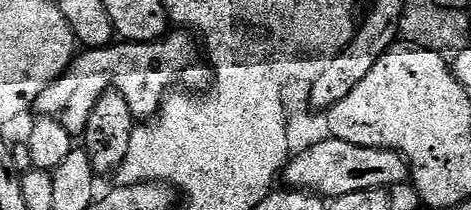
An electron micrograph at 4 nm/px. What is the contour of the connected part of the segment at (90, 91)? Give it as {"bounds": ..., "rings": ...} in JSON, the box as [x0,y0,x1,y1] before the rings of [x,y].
{"bounds":[37,30,212,134],"rings":[[[174,30],[160,40],[143,44],[114,42],[104,48],[79,51],[66,73],[53,80],[40,94],[37,111],[42,111],[39,113],[43,117],[59,120],[64,130],[82,134],[86,131],[92,106],[100,102],[104,93],[115,88],[124,94],[128,110],[132,110],[135,121],[145,122],[158,115],[162,101],[171,90],[179,86],[186,90],[209,89],[212,72],[205,63],[198,64],[198,52],[200,56],[199,41],[186,30]]]}

